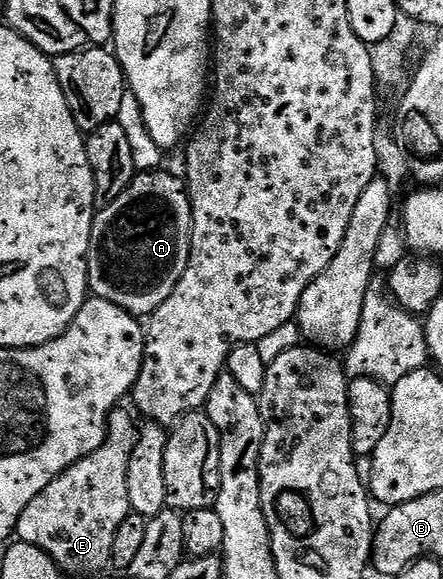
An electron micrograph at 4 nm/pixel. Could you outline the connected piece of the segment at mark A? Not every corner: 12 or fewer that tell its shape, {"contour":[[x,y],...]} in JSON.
{"contour":[[139,172],[95,215],[94,297],[149,316],[189,264],[184,179]]}

